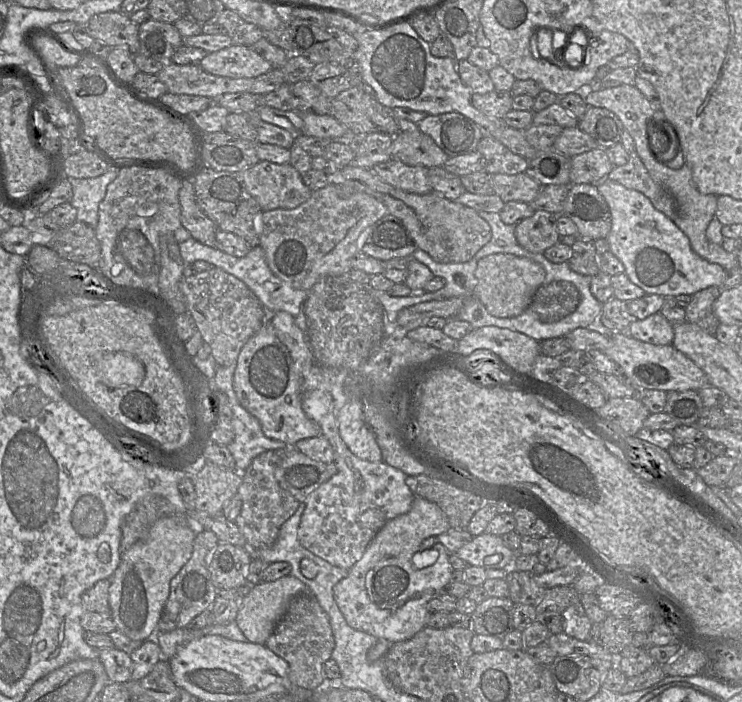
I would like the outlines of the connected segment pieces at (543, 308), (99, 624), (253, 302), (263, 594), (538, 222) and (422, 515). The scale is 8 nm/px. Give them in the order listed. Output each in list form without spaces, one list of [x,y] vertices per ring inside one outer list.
[[[568,281],[542,284],[535,292],[530,309],[544,323],[558,321],[573,313],[581,297],[577,287]]]
[[[110,579],[94,584],[82,596],[81,625],[85,631],[109,634],[116,630],[109,605]]]
[[[217,266],[184,276],[180,282],[187,311],[211,348],[218,366],[235,364],[244,344],[267,322],[267,310],[240,279]]]
[[[291,575],[281,577],[272,582],[261,582],[253,586],[244,598],[235,622],[249,642],[265,645],[276,624],[285,613],[289,602],[294,597],[302,594],[310,594],[308,587]]]
[[[539,210],[517,223],[515,237],[518,244],[529,252],[543,254],[546,249],[561,241],[556,218],[555,214]]]
[[[419,496],[414,497],[412,506],[407,513],[389,520],[371,540],[361,559],[349,569],[347,577],[340,580],[333,587],[333,596],[335,602],[347,624],[355,630],[374,636],[377,638],[377,640],[385,640],[391,644],[409,640],[424,627],[426,627],[426,623],[429,620],[430,615],[427,609],[427,604],[431,599],[440,595],[444,591],[444,588],[448,585],[451,574],[454,571],[449,563],[450,553],[446,550],[444,545],[438,541],[438,536],[445,533],[450,528],[451,526],[442,509],[437,504]]]

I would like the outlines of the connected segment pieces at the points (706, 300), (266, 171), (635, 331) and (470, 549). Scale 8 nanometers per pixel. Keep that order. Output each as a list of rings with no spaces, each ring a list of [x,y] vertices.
[[[711,286],[692,295],[690,303],[685,307],[686,321],[696,324],[705,332],[715,335],[720,324],[712,310],[712,305],[723,288]]]
[[[259,160],[241,172],[248,193],[258,202],[262,211],[296,208],[307,201],[312,194],[311,189],[303,182],[302,175],[289,163],[276,164]]]
[[[660,313],[645,319],[634,319],[626,331],[633,338],[653,345],[672,345],[673,325]]]
[[[483,533],[474,536],[454,555],[470,566],[484,569],[508,569],[515,553],[503,542],[501,536]]]

